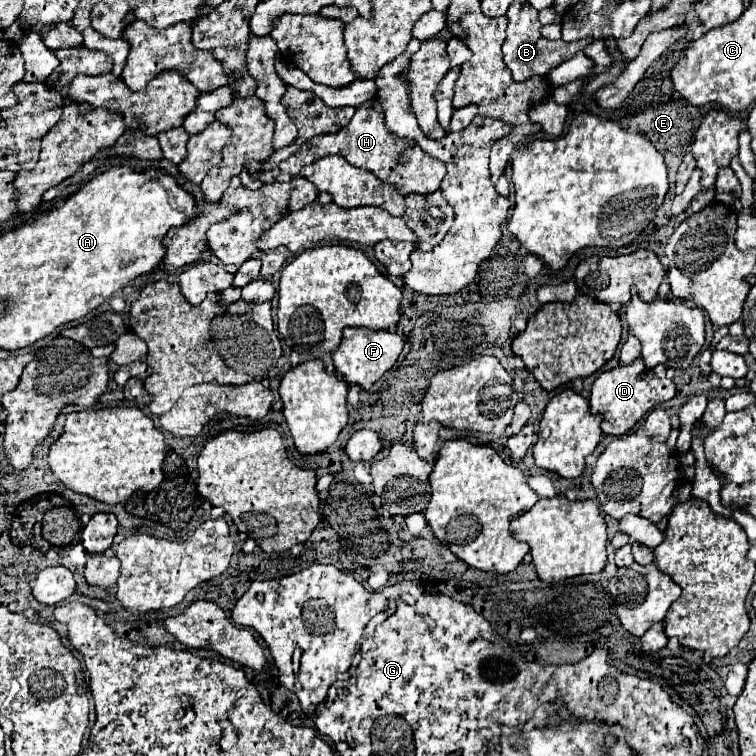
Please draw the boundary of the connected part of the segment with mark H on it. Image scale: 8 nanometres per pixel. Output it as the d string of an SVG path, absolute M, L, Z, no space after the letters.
M377 99L359 105L353 119L343 129L331 135L323 135L323 143L311 141L295 149L295 153L289 159L285 159L279 167L283 173L297 175L305 165L311 165L315 159L319 159L321 155L329 155L329 153L337 153L345 157L351 165L371 171L383 183L389 183L401 189L399 191L401 195L433 193L439 189L439 183L445 177L445 163L429 157L421 147L413 143L413 139L397 137L385 127L385 113Z

